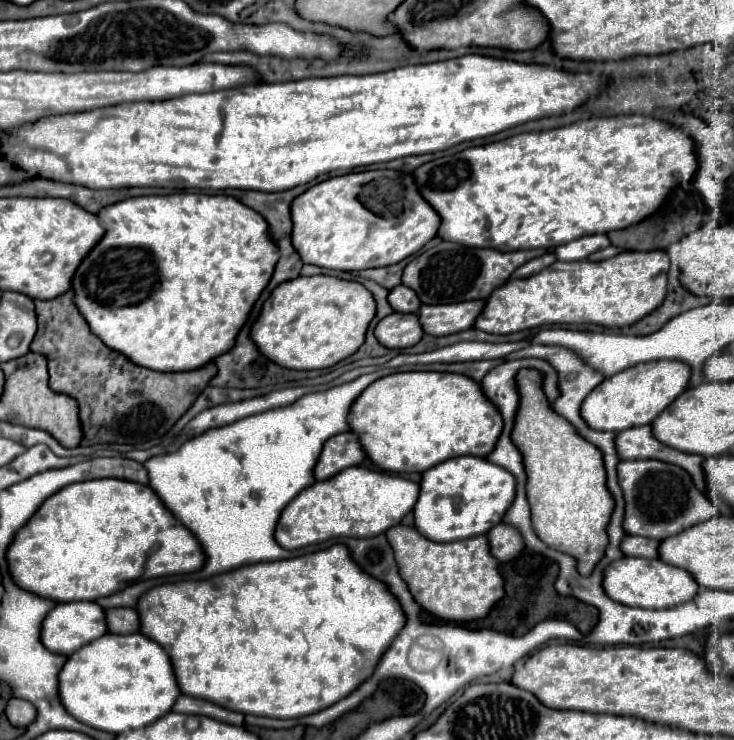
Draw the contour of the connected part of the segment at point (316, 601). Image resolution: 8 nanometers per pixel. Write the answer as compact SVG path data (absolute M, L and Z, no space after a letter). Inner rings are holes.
M336 543L328 549L308 553L302 557L282 559L282 561L266 561L266 563L254 563L244 565L238 569L232 569L230 573L222 573L218 577L202 579L202 581L178 581L178 583L164 583L148 589L138 599L138 615L140 615L140 633L148 639L156 641L170 657L174 675L178 681L178 687L182 693L192 697L202 697L206 701L214 701L216 705L222 705L232 711L240 711L244 715L260 715L260 717L274 717L274 719L298 719L316 711L322 711L346 695L350 695L364 679L368 679L378 665L378 659L382 657L382 651L388 649L388 645L394 641L394 637L404 627L404 615L398 605L398 601L392 597L392 593L386 589L386 585L378 583L374 577L364 573L354 559L348 553L348 547L342 543Z

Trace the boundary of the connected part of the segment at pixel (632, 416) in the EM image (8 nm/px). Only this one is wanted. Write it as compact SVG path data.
M652 361L634 365L618 375L604 379L598 387L594 387L586 401L582 401L582 419L596 431L612 431L618 433L622 429L648 425L688 387L690 367L682 361Z

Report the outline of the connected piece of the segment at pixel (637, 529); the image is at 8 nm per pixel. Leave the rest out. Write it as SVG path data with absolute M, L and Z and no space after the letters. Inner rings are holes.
M654 459L620 461L618 463L618 483L624 491L626 513L622 527L628 535L642 535L664 541L692 525L708 521L716 515L714 505L704 497L692 483L692 477L678 465L670 465Z

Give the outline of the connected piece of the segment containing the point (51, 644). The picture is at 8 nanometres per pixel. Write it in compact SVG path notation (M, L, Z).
M76 601L76 603L58 603L42 621L40 641L46 649L52 653L72 655L82 645L106 635L106 621L104 621L104 609L92 601Z

